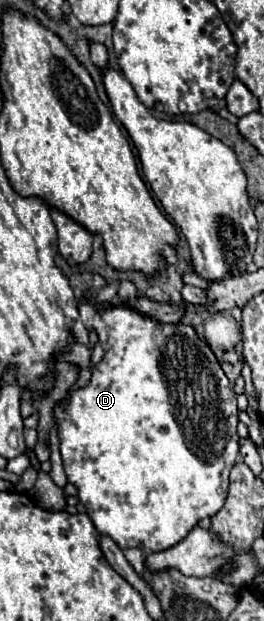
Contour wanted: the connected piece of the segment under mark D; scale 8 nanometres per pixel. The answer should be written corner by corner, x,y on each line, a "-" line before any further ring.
85,292
85,302
79,302
79,314
85,322
85,328
91,330
95,328
99,344
103,346
105,356
101,358
101,362
95,366
95,372
91,374
91,380
87,386
75,390
69,394
67,400
61,400
55,406
53,418
57,424
57,436
61,442
61,458
63,458
63,468
67,474
67,480
77,488
77,496
81,500
81,504
85,506
93,526
97,528
99,534
105,534
109,538
113,538
121,548
129,546
129,548
141,548
147,552
159,552
159,550
167,550
171,546
175,546
179,540
183,540
201,518
211,516
215,512
219,512
219,508
223,506
225,498
227,498
227,488
229,488
229,470
233,468
237,456
239,456
239,436
237,436
237,402
235,402
235,392
231,390
231,384
225,376
225,372
221,370
215,354
211,352
211,348
207,346
207,342
203,342
195,328
183,322
175,322
175,324
159,324
153,318
135,312
127,302
121,304
109,304
103,306
101,310
95,306
95,302
91,300
91,292

